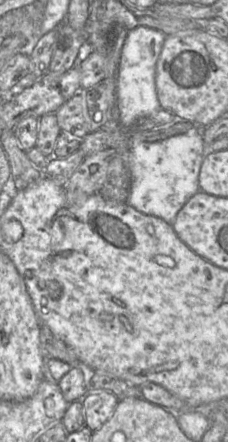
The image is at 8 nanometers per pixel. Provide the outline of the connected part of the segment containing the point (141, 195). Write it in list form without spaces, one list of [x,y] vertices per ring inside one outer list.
[[[195,128],[194,131],[190,131],[185,134],[171,136],[167,139],[155,141],[155,142],[143,142],[136,137],[136,133],[140,133],[140,131],[134,131],[132,129],[132,139],[130,141],[130,151],[129,151],[129,169],[130,169],[130,175],[131,175],[131,189],[130,189],[130,194],[129,194],[129,197],[128,197],[126,203],[128,203],[130,206],[132,206],[137,211],[139,211],[143,214],[146,214],[146,215],[161,218],[167,224],[170,224],[172,226],[172,224],[175,220],[175,217],[176,217],[177,213],[180,211],[180,209],[185,205],[185,203],[193,195],[195,195],[200,190],[200,188],[199,188],[199,173],[200,173],[201,165],[202,165],[202,162],[204,159],[203,158],[204,141],[202,138],[202,131],[200,130],[200,128]]]

